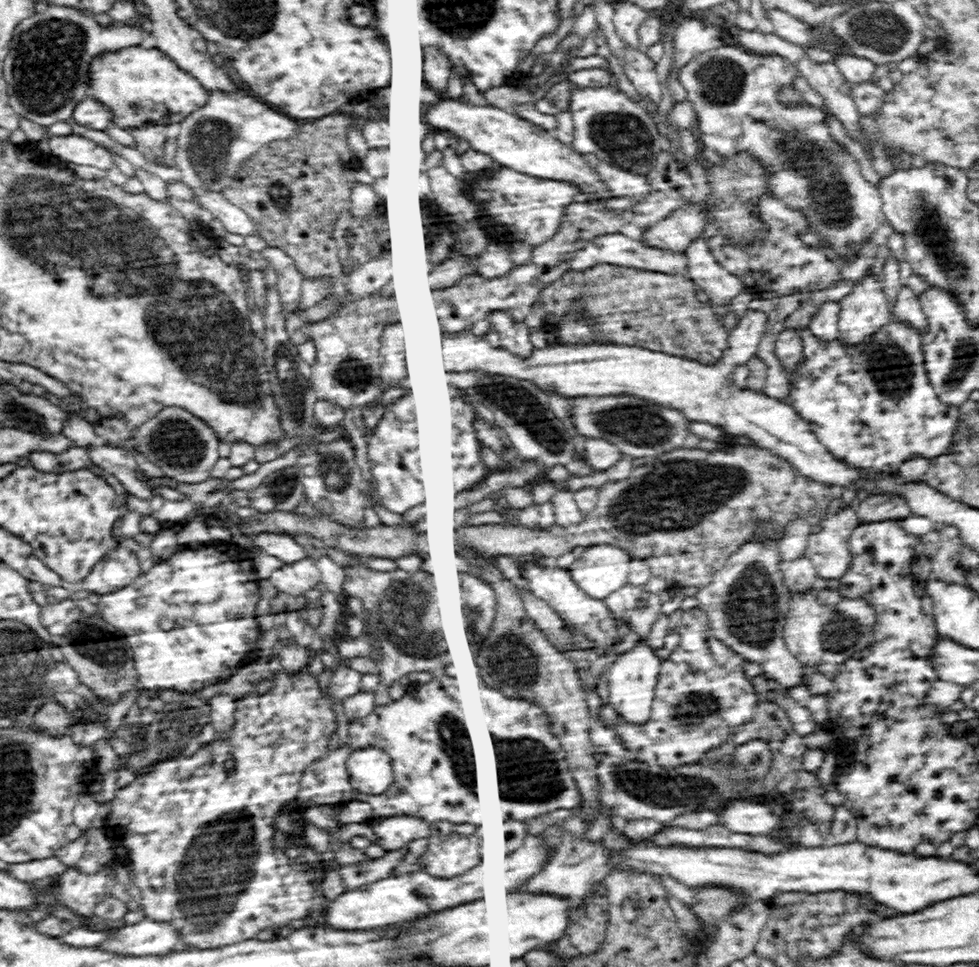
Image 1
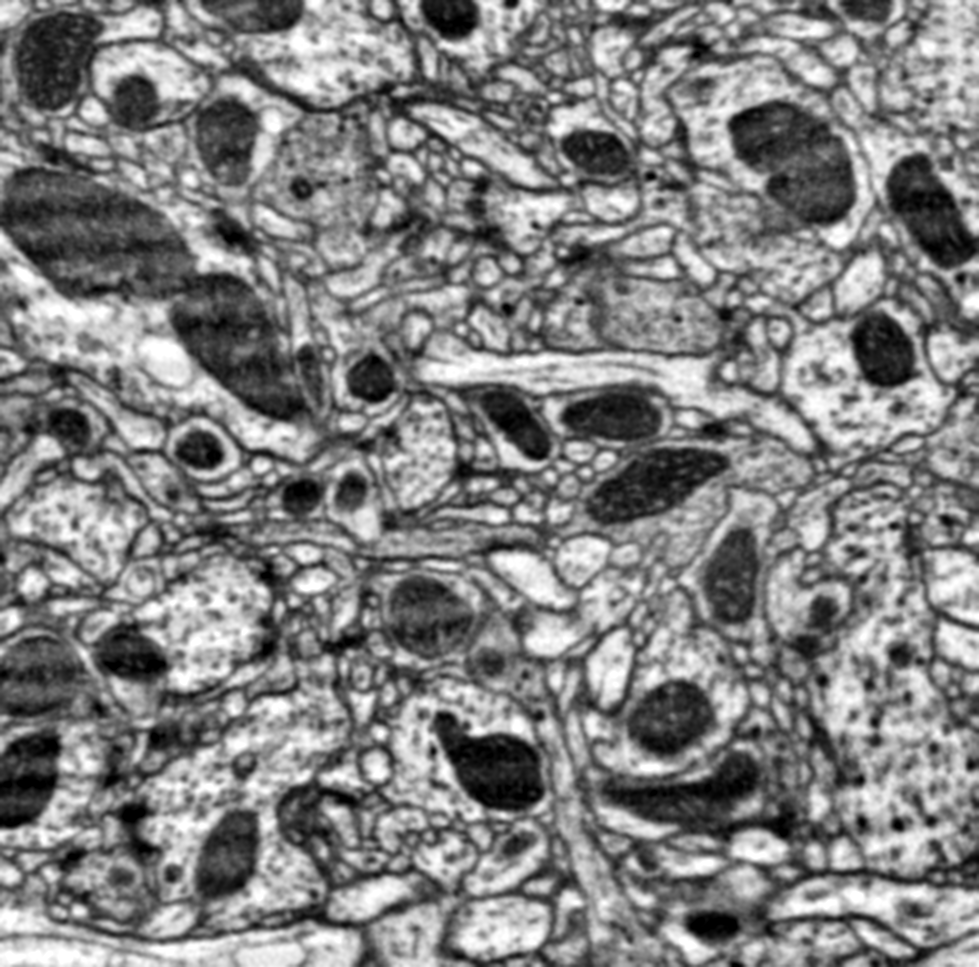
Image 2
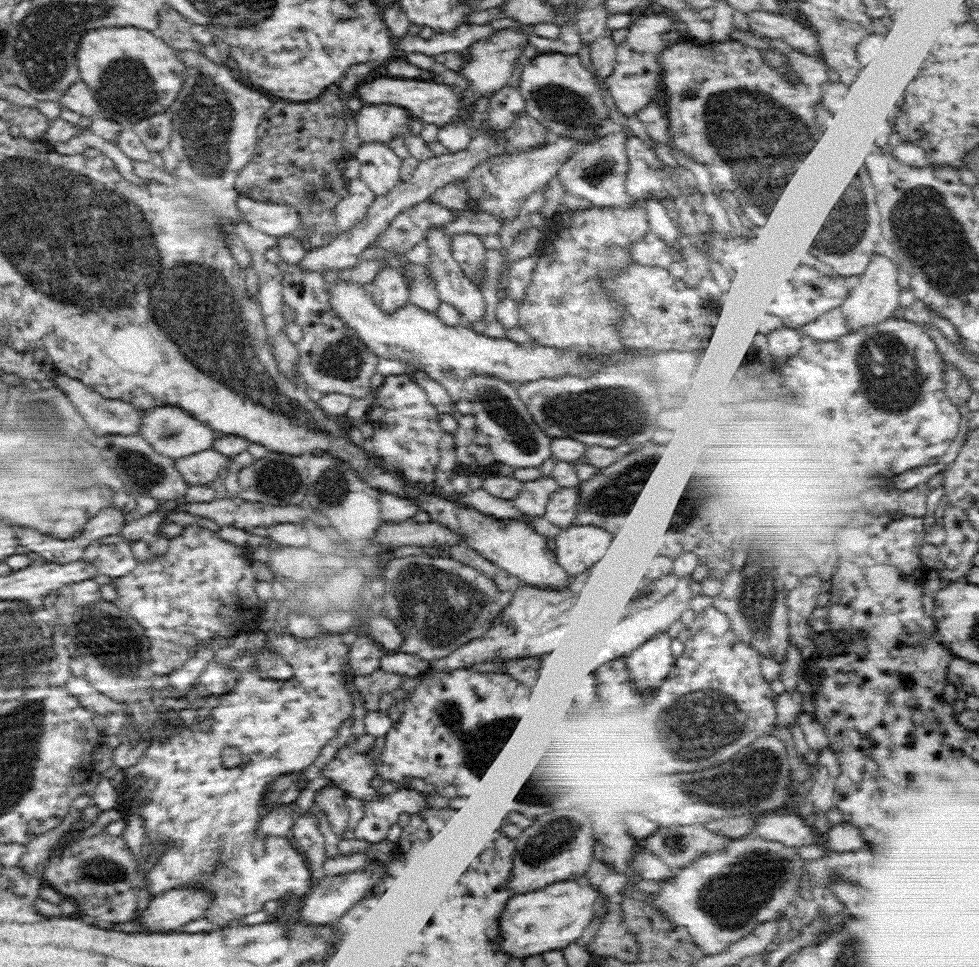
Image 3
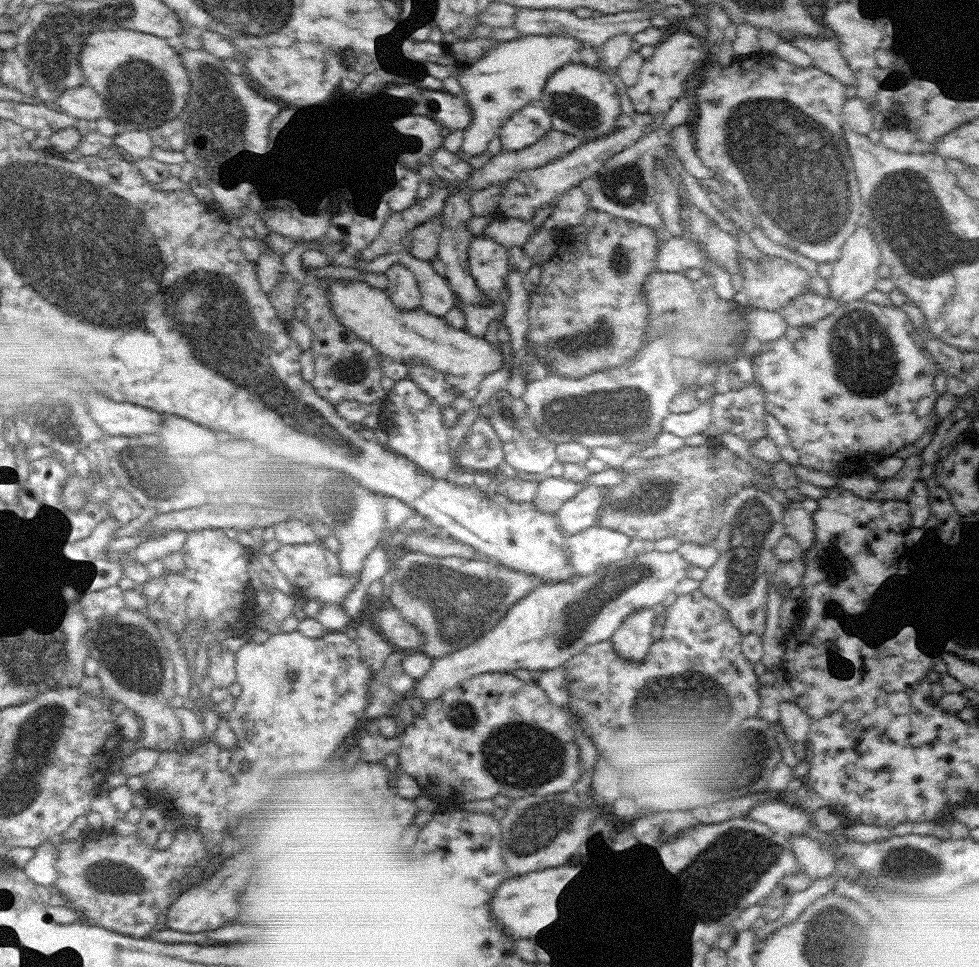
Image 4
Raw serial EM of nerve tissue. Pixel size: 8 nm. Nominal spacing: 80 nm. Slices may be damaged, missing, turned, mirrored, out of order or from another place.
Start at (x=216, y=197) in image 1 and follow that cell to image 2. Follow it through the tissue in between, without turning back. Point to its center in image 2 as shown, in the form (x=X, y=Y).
(x=263, y=216)

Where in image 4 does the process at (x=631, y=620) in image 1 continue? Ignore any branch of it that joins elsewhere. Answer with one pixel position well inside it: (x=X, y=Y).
(x=549, y=627)

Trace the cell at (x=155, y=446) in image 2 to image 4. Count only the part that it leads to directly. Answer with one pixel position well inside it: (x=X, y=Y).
(x=117, y=419)

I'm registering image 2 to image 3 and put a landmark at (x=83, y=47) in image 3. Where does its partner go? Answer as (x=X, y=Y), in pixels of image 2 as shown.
(x=87, y=56)

